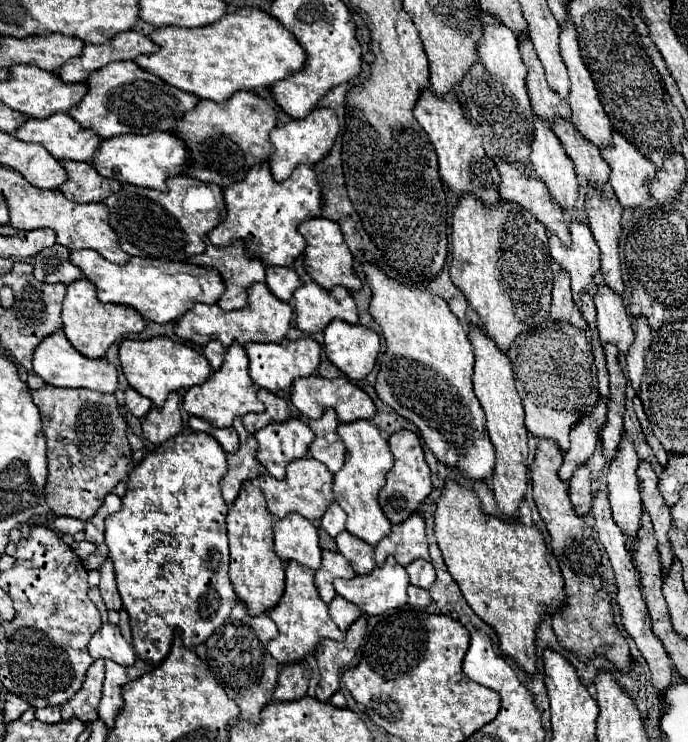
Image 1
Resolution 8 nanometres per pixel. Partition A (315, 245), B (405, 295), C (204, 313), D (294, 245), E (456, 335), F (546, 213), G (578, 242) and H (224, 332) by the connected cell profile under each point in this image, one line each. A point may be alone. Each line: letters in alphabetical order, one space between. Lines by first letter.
A
B E
C H
D
F
G

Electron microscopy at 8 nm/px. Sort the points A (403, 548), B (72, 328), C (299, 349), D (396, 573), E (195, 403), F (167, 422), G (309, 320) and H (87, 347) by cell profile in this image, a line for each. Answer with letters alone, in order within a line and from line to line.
A
B H
C
D
E
F
G

